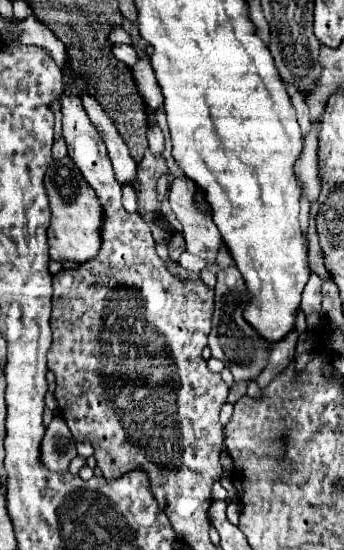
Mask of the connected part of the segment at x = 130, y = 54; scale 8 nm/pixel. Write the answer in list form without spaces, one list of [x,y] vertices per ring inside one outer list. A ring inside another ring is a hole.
[[[114,44],[112,50],[114,50],[114,56],[122,60],[126,66],[134,66],[134,62],[138,60],[138,54],[130,44]]]

